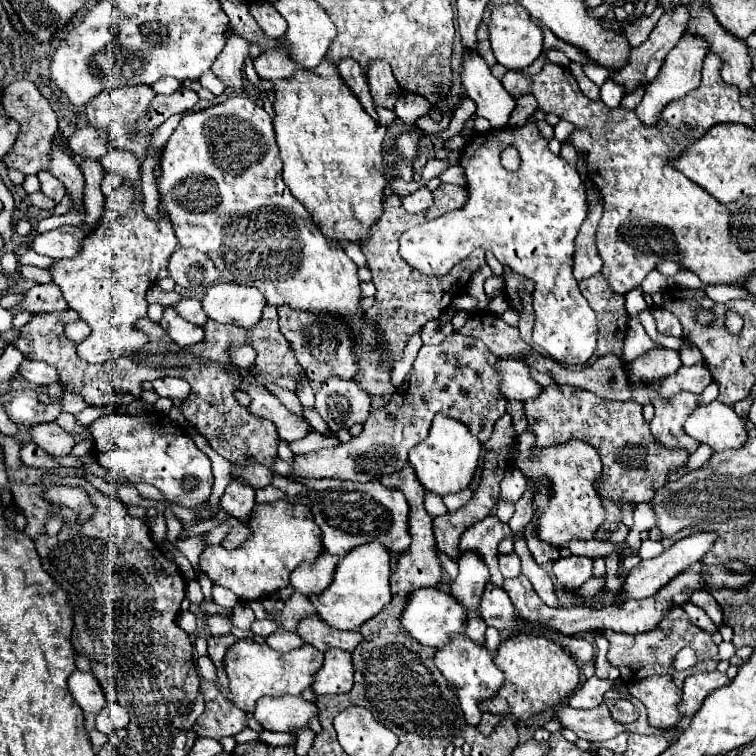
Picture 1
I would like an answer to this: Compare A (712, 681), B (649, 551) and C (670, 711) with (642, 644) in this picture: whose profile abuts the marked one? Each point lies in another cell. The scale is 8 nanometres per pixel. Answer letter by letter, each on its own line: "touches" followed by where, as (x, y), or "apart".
A: touches (706, 671)
B: apart
C: touches (648, 677)

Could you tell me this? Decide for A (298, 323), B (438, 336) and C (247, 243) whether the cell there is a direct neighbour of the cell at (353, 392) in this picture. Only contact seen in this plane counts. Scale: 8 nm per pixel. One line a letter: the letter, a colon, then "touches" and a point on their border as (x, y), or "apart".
A: touches (334, 376)
B: apart
C: touches (362, 388)

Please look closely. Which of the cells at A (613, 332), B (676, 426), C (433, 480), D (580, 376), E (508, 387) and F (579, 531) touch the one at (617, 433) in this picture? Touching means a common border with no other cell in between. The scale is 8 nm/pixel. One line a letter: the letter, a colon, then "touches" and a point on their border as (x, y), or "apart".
A: apart
B: touches (662, 444)
C: apart
D: touches (596, 394)
E: touches (535, 397)
F: touches (568, 442)

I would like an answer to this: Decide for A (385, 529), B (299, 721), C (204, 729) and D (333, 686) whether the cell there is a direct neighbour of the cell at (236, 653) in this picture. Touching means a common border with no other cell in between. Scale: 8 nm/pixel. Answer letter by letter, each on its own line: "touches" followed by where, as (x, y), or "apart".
A: apart
B: touches (273, 695)
C: touches (238, 706)
D: touches (318, 670)

